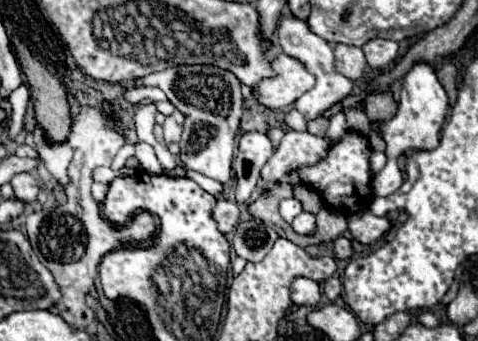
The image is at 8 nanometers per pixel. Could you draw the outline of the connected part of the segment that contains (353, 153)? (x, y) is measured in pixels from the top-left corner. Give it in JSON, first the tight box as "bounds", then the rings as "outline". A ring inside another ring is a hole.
{"bounds":[297,130,373,216],"outline":[[[347,130],[339,142],[329,146],[327,156],[323,160],[311,166],[297,168],[297,174],[303,186],[307,186],[311,192],[321,194],[325,206],[343,216],[351,216],[367,210],[373,200],[373,188],[371,188],[373,172],[369,166],[369,156],[371,156],[369,140],[355,130]]]}

